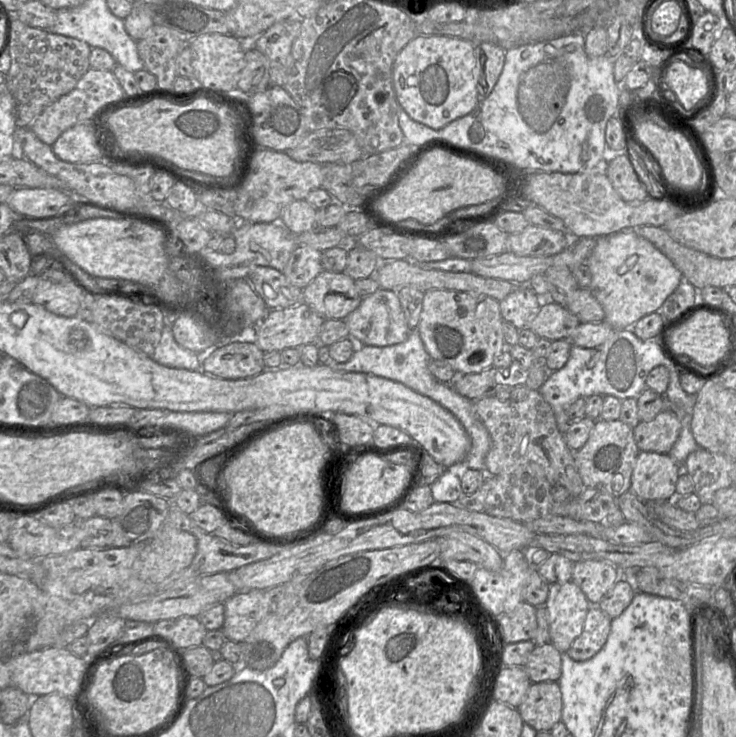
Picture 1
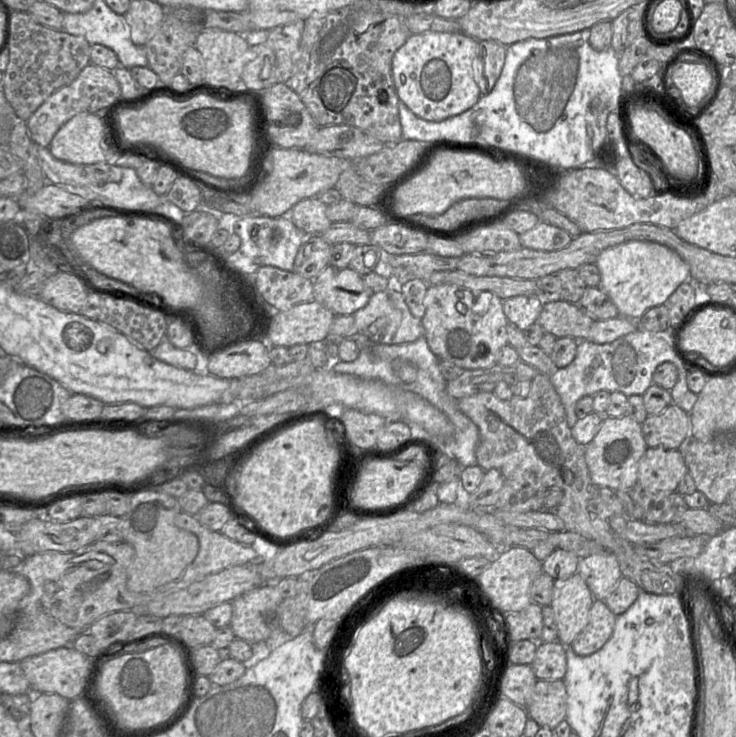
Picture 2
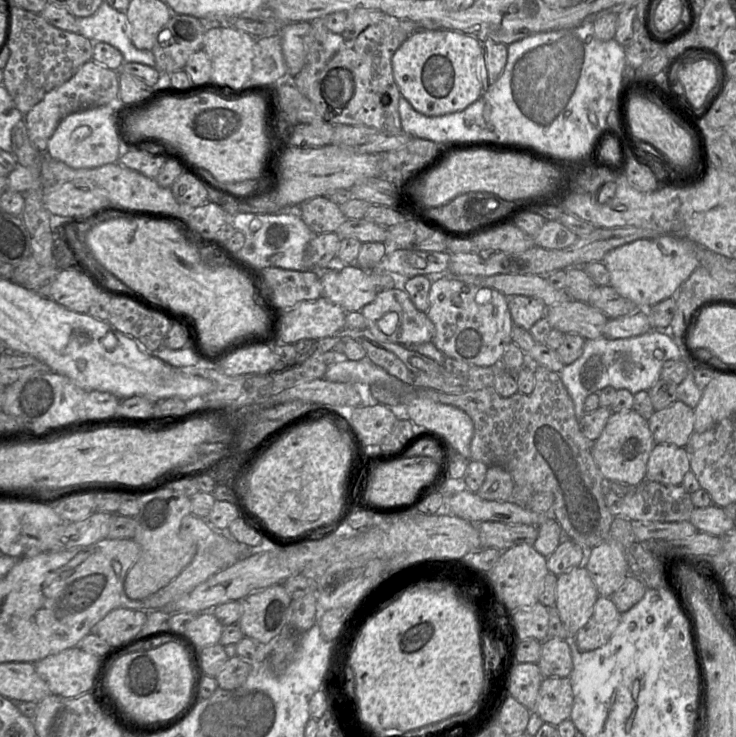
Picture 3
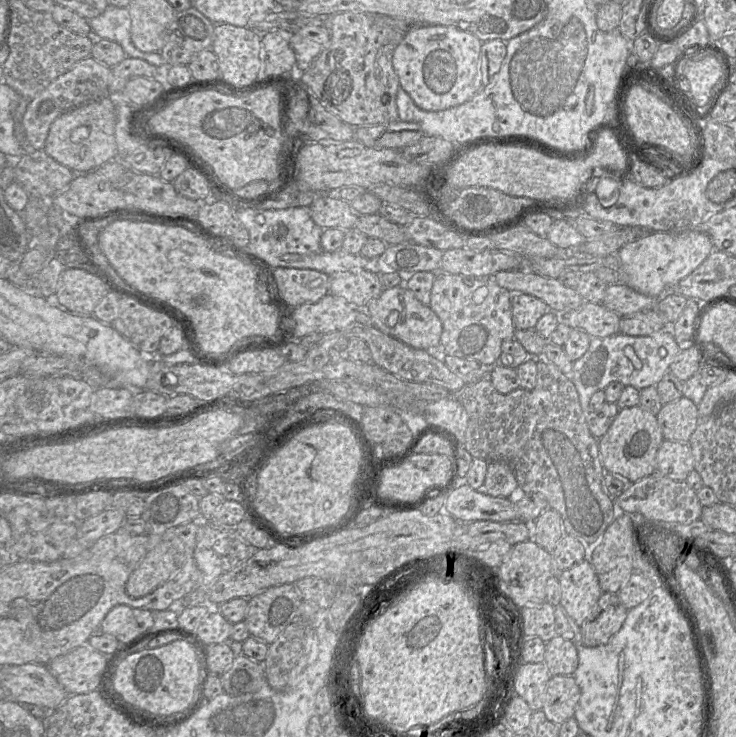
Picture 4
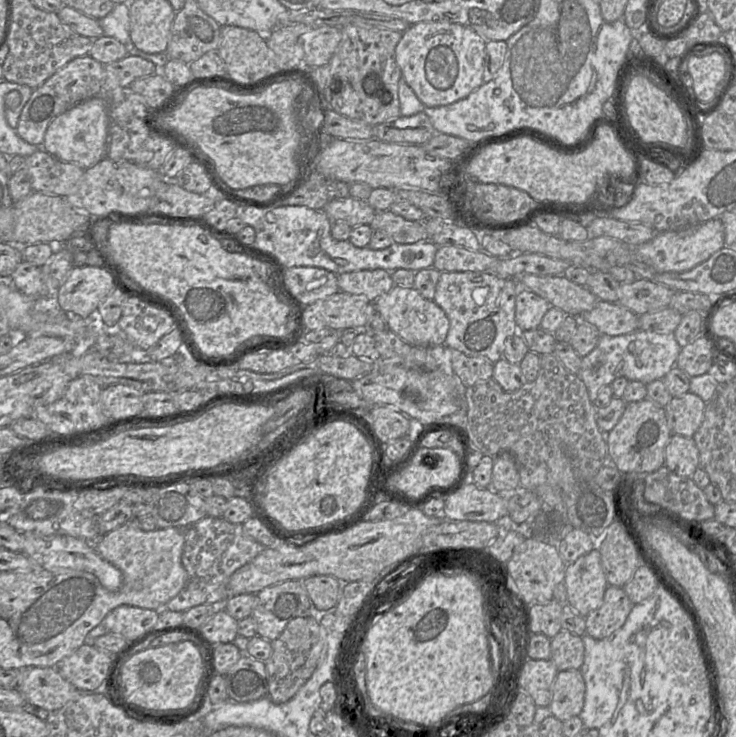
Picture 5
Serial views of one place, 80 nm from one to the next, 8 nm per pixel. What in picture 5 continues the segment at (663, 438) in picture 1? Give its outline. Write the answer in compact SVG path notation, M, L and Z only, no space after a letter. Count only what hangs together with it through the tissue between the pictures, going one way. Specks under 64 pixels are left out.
M690 391L678 397L672 397L664 407L672 435L693 437L703 421L705 408L706 403Z

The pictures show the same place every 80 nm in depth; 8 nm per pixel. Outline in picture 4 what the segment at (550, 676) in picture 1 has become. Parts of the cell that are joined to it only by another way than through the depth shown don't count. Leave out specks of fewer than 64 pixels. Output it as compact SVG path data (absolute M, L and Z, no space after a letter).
M555 636L546 643L544 663L551 676L573 675L579 663L575 643L561 636Z

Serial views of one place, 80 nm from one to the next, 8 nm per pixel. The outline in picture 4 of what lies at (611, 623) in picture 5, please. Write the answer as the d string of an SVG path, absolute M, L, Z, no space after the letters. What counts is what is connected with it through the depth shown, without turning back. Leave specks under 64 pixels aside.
M603 592L595 611L580 627L582 643L588 647L606 644L621 629L627 614L617 593Z

